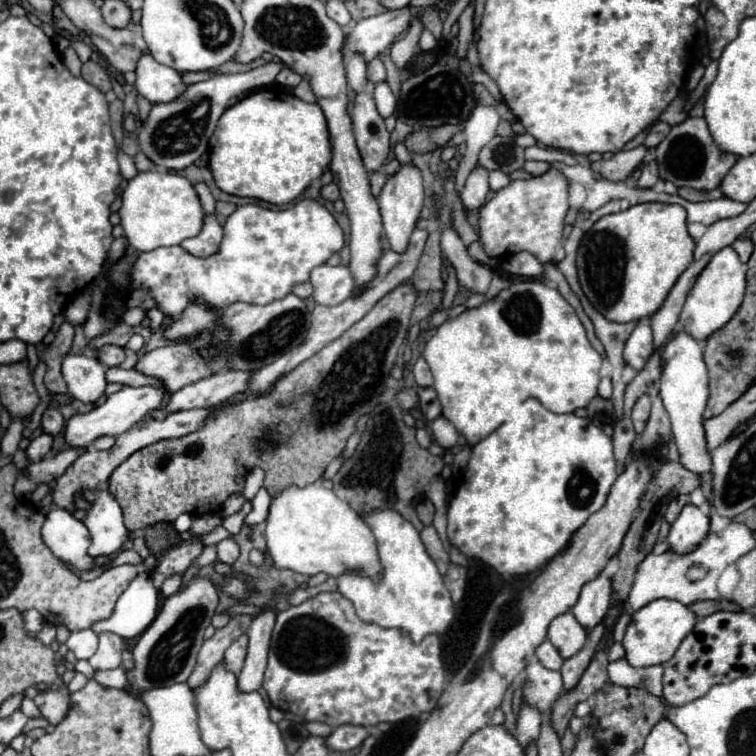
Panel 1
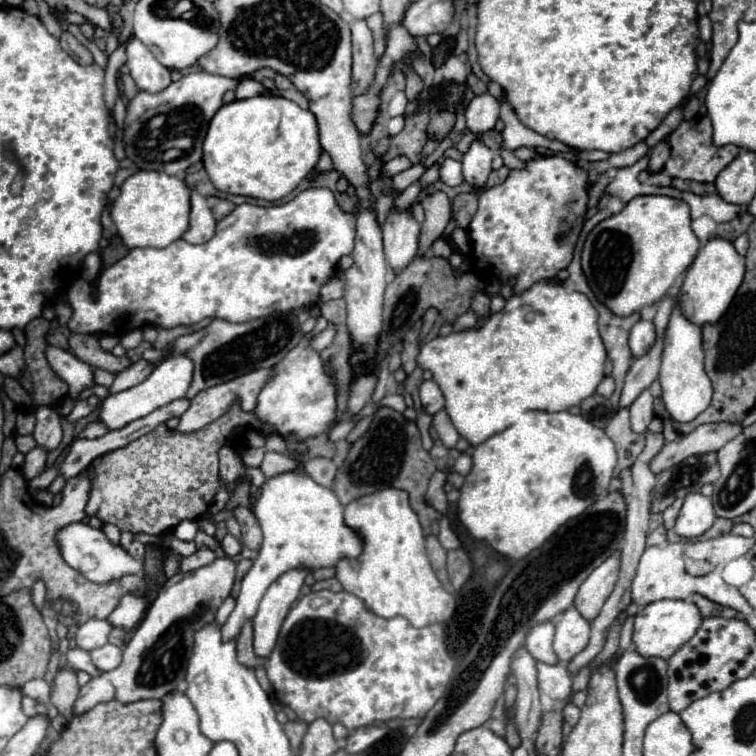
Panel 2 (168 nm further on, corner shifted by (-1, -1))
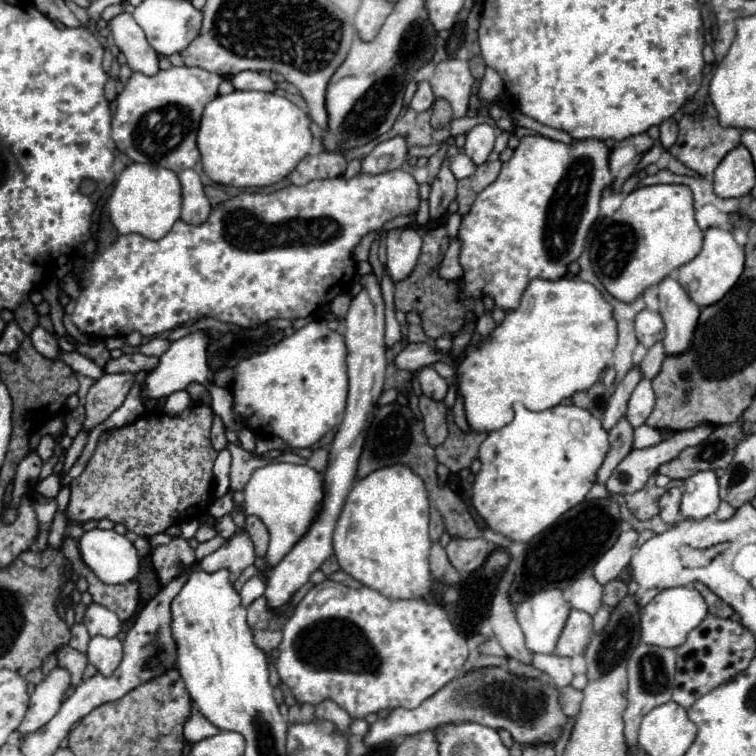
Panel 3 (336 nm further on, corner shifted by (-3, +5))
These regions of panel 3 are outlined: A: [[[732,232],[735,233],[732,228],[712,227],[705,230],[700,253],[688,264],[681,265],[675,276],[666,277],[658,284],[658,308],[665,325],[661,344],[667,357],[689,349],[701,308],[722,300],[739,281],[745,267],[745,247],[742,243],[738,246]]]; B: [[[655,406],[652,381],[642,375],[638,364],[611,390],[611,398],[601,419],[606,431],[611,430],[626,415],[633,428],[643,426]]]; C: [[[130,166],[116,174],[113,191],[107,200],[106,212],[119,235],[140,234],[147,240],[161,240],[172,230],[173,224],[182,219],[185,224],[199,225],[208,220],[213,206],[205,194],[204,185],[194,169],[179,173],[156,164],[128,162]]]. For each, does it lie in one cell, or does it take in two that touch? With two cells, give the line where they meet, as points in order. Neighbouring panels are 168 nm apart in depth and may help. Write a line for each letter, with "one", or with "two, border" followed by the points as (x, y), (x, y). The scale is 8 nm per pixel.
A: two, border (675, 275), (679, 286), (700, 309)
B: two, border (645, 377), (633, 388), (627, 401), (626, 414)
C: two, border (177, 173), (180, 184), (181, 218)

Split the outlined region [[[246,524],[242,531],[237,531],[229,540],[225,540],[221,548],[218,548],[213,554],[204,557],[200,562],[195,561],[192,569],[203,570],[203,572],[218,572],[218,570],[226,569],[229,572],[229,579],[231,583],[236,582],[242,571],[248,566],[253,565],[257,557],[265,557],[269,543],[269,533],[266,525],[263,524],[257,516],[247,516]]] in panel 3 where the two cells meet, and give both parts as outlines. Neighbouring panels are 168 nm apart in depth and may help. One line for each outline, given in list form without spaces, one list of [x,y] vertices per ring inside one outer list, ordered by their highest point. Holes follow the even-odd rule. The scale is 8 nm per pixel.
[[[247,516],[246,524],[243,527],[243,531],[248,533],[248,537],[252,540],[252,544],[255,548],[255,555],[257,557],[265,557],[269,543],[269,533],[266,529],[266,525],[263,524],[260,518],[257,516]]]
[[[238,530],[237,534],[234,534],[229,540],[225,540],[216,552],[204,557],[200,562],[195,561],[192,569],[209,573],[226,569],[229,572],[230,582],[234,583],[245,568],[254,564],[256,558],[255,548],[248,533]]]

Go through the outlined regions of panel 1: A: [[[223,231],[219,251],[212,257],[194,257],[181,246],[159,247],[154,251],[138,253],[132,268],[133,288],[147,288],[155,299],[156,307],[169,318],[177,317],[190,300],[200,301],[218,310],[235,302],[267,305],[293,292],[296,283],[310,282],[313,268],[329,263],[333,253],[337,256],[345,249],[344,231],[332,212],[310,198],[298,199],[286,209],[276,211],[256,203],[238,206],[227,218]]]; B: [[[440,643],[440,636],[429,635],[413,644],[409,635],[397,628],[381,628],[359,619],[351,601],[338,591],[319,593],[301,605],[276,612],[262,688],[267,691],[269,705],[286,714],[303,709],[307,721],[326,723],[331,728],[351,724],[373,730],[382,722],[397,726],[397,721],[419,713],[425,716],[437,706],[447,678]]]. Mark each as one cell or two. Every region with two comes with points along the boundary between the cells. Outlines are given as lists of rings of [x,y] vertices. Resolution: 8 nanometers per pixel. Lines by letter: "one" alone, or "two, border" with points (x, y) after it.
A: one
B: one

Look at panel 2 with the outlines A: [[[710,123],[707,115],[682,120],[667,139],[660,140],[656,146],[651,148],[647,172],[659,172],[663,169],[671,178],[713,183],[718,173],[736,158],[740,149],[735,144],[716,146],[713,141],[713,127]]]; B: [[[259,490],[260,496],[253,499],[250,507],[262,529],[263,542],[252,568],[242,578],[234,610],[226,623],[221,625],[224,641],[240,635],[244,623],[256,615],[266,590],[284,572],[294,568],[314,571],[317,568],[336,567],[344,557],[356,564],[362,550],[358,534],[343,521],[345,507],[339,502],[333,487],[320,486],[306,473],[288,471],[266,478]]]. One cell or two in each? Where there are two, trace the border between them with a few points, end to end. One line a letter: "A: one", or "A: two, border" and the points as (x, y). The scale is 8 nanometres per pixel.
A: two, border (667, 139), (670, 153), (663, 168)
B: one

